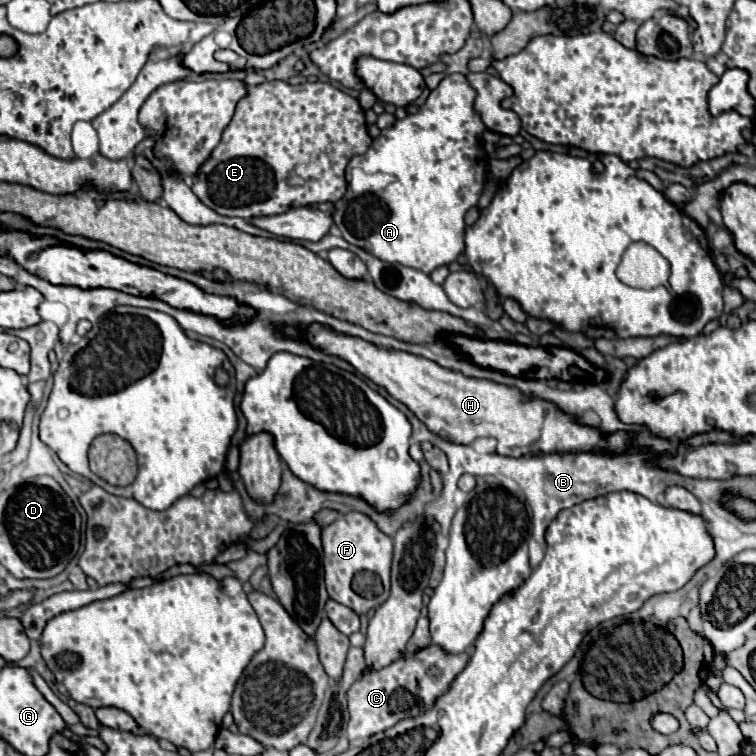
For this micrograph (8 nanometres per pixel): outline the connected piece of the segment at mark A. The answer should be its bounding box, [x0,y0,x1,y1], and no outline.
[332,73,488,273]

